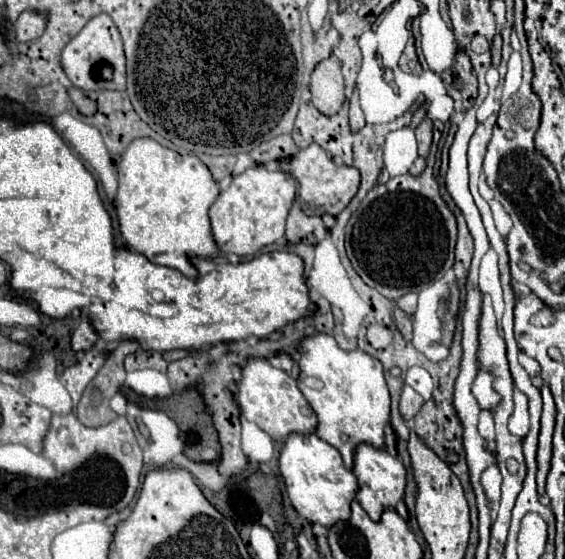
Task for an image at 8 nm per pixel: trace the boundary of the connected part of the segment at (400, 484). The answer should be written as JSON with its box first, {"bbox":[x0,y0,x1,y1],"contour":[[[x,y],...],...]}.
{"bbox":[353,444,407,522],"contour":[[[361,444],[361,446],[357,446],[357,452],[355,452],[355,470],[353,472],[355,472],[357,482],[359,482],[357,502],[363,506],[363,510],[371,518],[375,518],[375,522],[379,522],[383,510],[397,508],[399,500],[405,494],[407,472],[405,472],[405,466],[395,456],[391,456],[387,450],[377,450],[377,448],[371,448],[367,444]]]}

